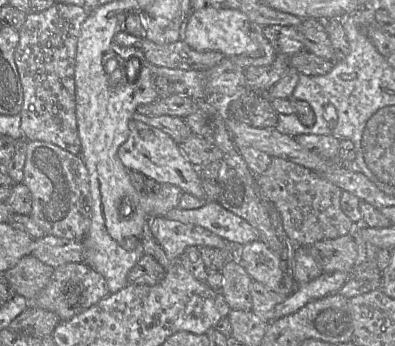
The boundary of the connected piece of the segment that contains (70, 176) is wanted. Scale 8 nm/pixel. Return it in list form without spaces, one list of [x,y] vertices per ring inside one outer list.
[[[28,141],[23,183],[29,188],[33,203],[30,217],[46,233],[74,241],[83,241],[92,220],[92,197],[89,173],[81,155],[74,155],[59,146],[44,141]]]

